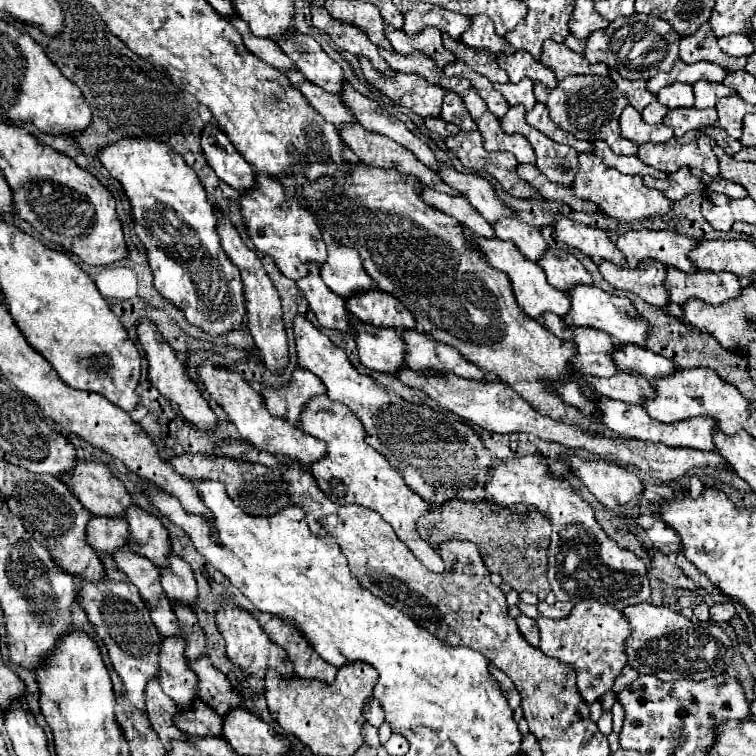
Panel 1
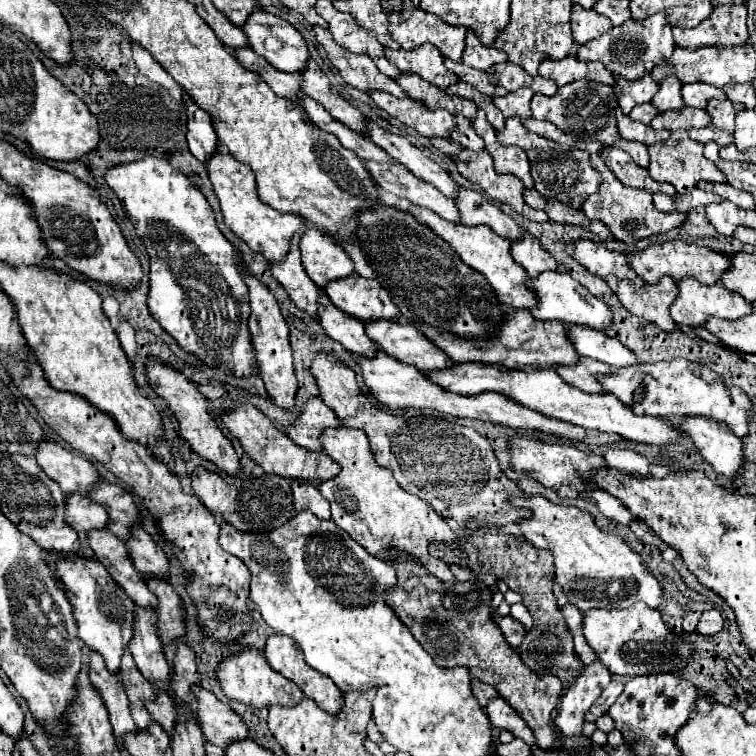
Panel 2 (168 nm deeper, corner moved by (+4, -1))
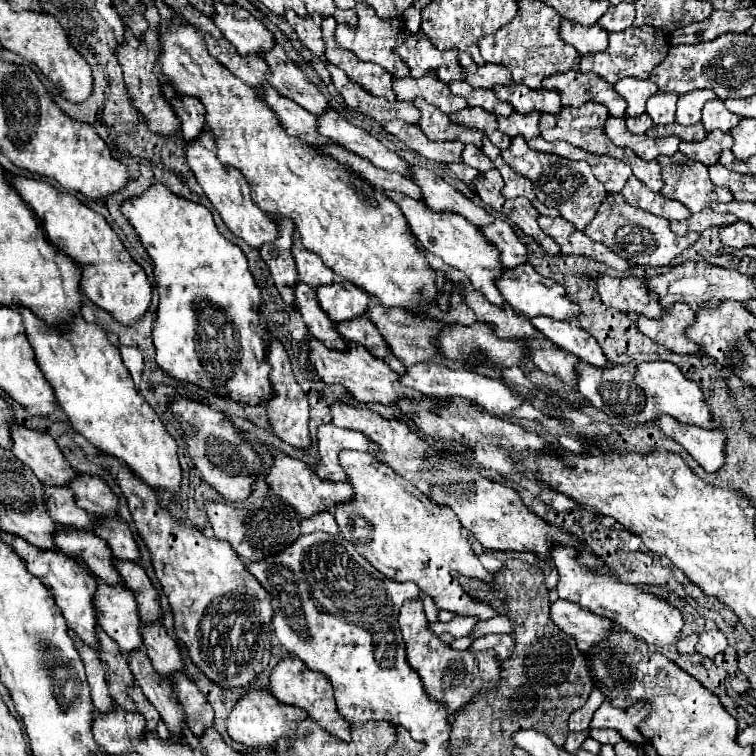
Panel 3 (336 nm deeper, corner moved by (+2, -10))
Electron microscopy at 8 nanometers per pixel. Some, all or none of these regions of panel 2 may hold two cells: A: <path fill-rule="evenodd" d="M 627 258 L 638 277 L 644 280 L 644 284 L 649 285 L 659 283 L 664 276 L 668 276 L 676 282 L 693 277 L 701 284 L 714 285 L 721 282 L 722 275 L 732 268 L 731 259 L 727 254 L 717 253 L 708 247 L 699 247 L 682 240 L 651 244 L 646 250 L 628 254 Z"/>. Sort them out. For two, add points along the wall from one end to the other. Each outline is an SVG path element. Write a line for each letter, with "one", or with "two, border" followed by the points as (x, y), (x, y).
A: one

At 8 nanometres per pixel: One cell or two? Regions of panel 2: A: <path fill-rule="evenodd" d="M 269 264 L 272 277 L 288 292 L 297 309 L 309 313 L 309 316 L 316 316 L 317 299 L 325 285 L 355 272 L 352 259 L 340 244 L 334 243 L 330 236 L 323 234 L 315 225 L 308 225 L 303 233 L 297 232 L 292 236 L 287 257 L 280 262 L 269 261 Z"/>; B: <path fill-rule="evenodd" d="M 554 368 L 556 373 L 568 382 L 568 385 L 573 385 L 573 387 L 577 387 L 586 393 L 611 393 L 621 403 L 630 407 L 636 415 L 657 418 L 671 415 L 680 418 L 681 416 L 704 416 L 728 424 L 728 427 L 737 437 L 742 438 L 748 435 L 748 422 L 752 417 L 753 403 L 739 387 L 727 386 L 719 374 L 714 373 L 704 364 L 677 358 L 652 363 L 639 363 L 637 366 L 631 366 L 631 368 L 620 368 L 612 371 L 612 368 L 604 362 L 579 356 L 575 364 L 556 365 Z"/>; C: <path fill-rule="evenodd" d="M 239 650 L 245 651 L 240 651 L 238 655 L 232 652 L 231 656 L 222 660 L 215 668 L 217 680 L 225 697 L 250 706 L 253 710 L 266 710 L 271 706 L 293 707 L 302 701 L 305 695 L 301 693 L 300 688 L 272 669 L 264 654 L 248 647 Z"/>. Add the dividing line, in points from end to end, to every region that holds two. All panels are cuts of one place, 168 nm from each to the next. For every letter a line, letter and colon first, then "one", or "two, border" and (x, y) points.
A: two, border (302, 233), (298, 248), (303, 270), (321, 289)
B: two, border (611, 371), (601, 373), (597, 377), (598, 382), (607, 392)
C: one

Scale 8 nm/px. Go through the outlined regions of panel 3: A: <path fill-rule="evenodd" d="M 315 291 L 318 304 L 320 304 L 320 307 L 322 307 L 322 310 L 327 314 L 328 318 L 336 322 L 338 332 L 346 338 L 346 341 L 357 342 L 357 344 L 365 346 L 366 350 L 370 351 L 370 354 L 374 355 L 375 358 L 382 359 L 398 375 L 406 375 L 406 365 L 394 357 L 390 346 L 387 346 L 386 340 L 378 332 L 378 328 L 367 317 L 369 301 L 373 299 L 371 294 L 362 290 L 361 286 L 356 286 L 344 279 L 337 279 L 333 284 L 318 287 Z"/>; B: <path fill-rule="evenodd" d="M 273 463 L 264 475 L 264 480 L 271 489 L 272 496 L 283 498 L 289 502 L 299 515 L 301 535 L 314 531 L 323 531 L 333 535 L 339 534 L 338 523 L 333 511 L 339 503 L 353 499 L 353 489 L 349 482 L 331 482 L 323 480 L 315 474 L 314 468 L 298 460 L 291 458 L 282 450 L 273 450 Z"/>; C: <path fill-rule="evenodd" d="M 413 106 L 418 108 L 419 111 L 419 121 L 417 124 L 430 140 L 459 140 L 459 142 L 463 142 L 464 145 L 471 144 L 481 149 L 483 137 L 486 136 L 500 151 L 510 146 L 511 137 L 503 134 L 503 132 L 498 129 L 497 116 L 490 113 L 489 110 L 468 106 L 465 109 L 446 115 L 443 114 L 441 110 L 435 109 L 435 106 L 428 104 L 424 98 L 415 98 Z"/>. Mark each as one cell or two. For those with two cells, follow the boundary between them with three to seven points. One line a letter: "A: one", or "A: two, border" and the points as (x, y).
A: two, border (366, 315), (351, 319), (336, 323)
B: two, border (332, 511), (318, 511), (309, 517), (301, 519)
C: two, border (449, 115), (448, 117), (454, 123), (480, 129), (486, 135)

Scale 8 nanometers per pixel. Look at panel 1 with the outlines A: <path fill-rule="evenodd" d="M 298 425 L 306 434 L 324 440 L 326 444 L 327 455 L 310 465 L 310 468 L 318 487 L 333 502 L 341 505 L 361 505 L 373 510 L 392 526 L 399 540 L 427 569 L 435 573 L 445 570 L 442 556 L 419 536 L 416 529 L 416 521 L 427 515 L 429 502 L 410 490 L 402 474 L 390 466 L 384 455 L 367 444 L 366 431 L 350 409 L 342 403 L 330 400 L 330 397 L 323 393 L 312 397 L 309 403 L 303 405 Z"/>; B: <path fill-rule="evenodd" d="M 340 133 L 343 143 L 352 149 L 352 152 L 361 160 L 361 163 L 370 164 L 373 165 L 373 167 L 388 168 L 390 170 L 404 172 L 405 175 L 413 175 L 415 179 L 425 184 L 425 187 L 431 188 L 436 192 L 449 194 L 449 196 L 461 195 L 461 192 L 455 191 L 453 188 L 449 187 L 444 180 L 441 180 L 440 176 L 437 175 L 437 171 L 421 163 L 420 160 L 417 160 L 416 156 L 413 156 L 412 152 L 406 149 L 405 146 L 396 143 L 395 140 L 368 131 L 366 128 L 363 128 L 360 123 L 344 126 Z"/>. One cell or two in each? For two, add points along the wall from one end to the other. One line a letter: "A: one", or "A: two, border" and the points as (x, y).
A: one
B: one

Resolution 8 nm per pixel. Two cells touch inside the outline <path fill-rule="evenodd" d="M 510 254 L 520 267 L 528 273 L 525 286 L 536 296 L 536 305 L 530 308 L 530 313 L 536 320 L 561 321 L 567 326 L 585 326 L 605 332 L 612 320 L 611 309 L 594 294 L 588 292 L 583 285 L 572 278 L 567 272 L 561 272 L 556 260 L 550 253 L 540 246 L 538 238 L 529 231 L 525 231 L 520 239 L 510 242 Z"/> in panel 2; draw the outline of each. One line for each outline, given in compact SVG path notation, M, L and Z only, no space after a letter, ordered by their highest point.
M525 231L520 239L510 242L510 254L529 278L539 276L543 271L558 271L556 260L540 246L538 238Z
M543 271L539 276L528 278L525 286L536 296L536 305L530 308L530 313L536 320L561 321L567 326L585 326L605 332L612 320L611 309L594 294L588 292L583 285L572 278L567 272Z

